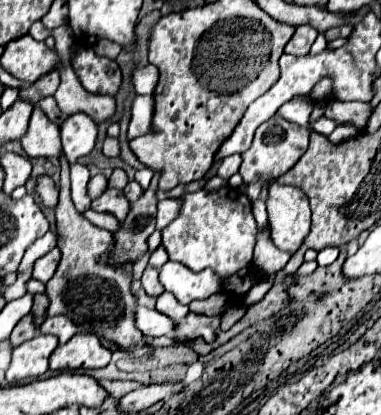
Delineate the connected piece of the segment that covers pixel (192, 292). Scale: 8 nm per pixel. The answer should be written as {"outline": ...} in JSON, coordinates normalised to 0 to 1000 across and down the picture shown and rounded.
{"outline":[[[433,631],[417,651],[417,675],[428,694],[449,708],[475,733],[496,733],[501,723],[538,723],[564,704],[580,704],[596,694],[591,675],[575,675],[559,651],[528,651],[507,655],[491,641],[470,631]]]}

